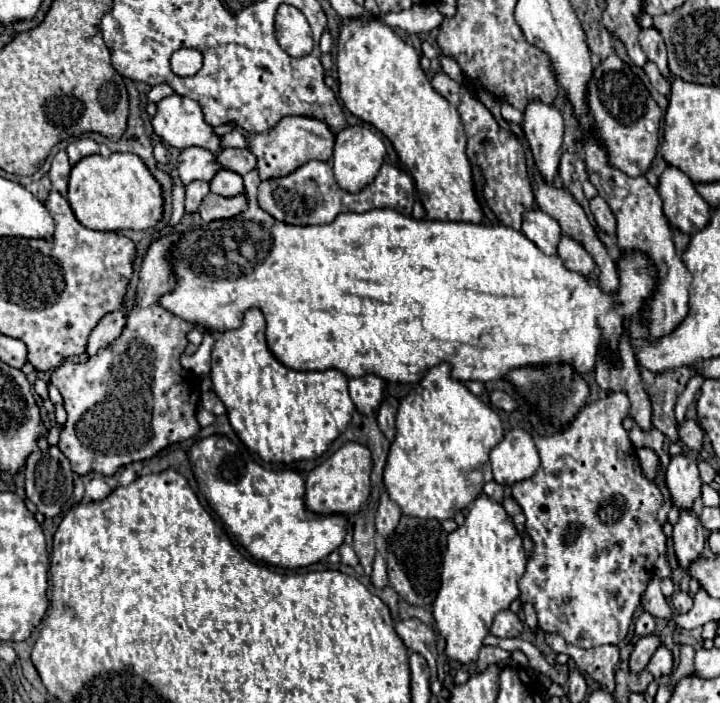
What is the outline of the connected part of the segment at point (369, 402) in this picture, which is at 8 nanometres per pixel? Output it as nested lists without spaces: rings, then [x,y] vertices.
[[[365,374],[361,378],[349,378],[349,394],[355,402],[355,408],[361,414],[375,414],[383,400],[385,382],[375,374]]]

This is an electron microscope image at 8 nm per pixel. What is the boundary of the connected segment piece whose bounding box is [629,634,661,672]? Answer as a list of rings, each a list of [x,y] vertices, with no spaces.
[[[649,634],[649,636],[639,638],[639,642],[635,644],[635,650],[633,650],[633,654],[631,654],[631,660],[629,660],[631,672],[641,672],[641,670],[645,670],[647,662],[651,660],[651,656],[653,656],[655,650],[659,648],[659,644],[661,644],[661,638],[655,636],[655,634]]]

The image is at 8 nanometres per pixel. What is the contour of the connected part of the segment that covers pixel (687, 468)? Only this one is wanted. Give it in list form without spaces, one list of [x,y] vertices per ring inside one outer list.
[[[687,454],[673,456],[665,474],[665,484],[671,492],[673,504],[679,510],[691,510],[693,502],[701,496],[701,478],[697,462]]]

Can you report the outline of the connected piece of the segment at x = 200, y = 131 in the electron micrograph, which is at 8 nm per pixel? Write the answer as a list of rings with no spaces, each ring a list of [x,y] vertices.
[[[179,94],[163,98],[157,104],[157,114],[153,116],[153,130],[155,130],[155,134],[161,136],[161,140],[167,146],[173,146],[173,148],[179,148],[179,150],[191,148],[191,146],[209,148],[215,154],[219,154],[223,150],[221,148],[221,136],[217,136],[215,128],[205,122],[199,102],[191,100],[191,98],[185,98],[185,96],[179,96]]]

